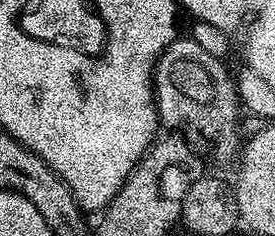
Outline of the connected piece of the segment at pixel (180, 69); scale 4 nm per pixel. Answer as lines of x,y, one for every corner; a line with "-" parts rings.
177,38
164,50
163,55
155,64
153,73
153,87
155,89
155,111
164,125
171,128
183,128
187,135
188,145
196,144
197,147
212,148
215,152
231,152
240,147
239,132
235,127
239,124
241,103
239,91
236,88
236,77
227,73
223,66
224,61
213,54
209,54
204,47
199,46
192,38

